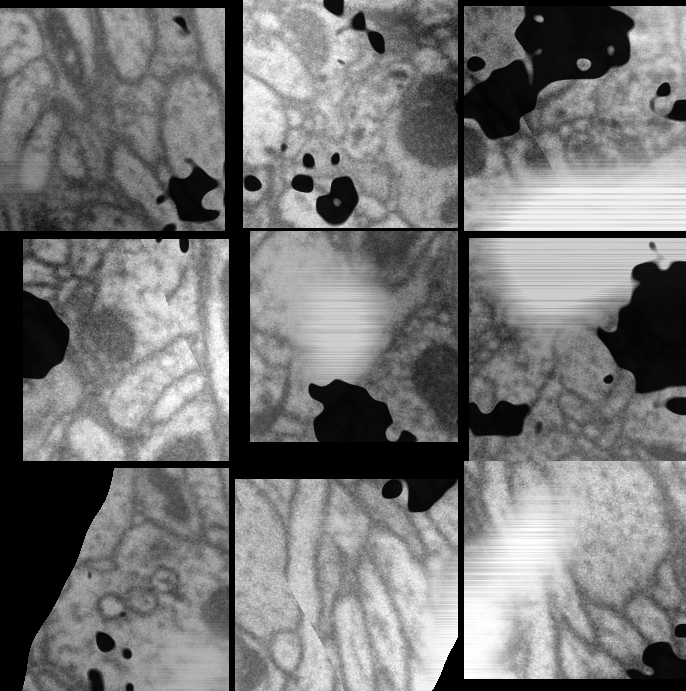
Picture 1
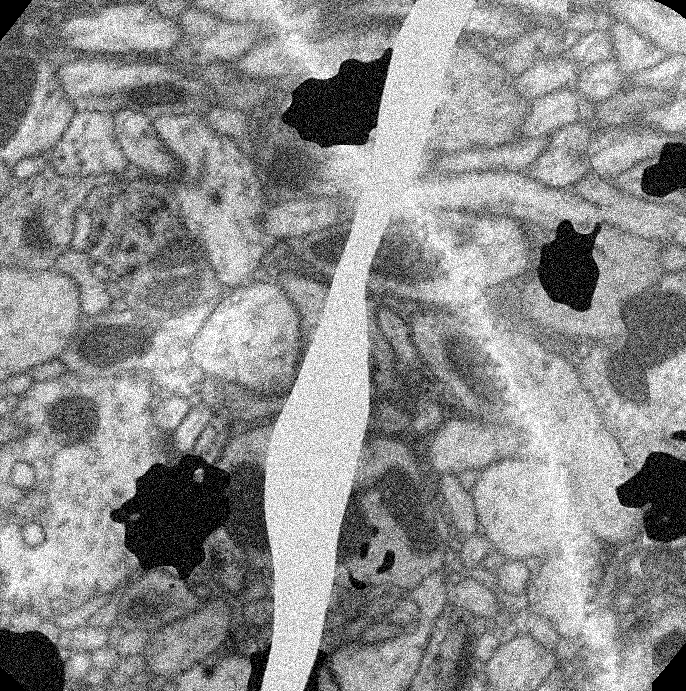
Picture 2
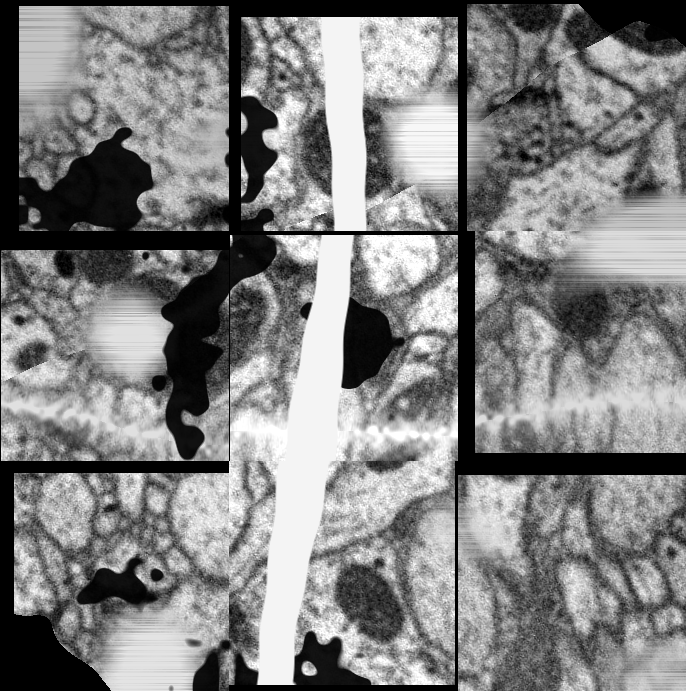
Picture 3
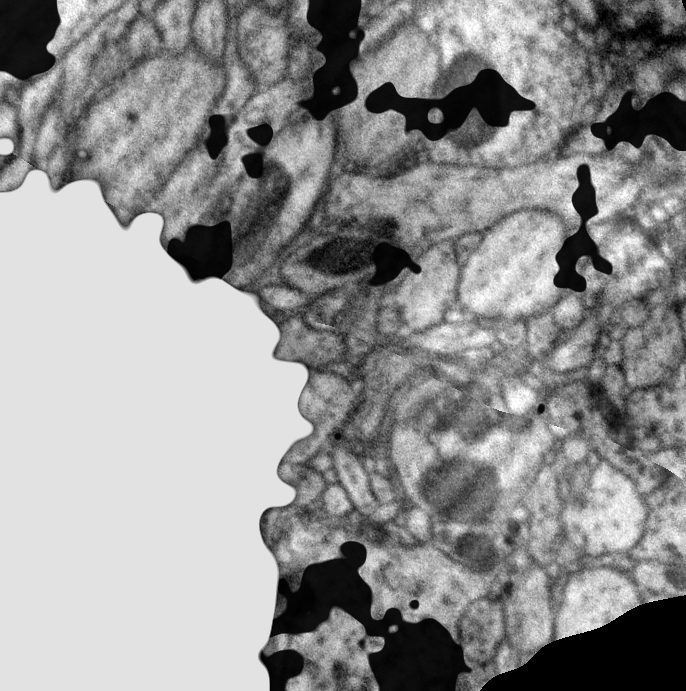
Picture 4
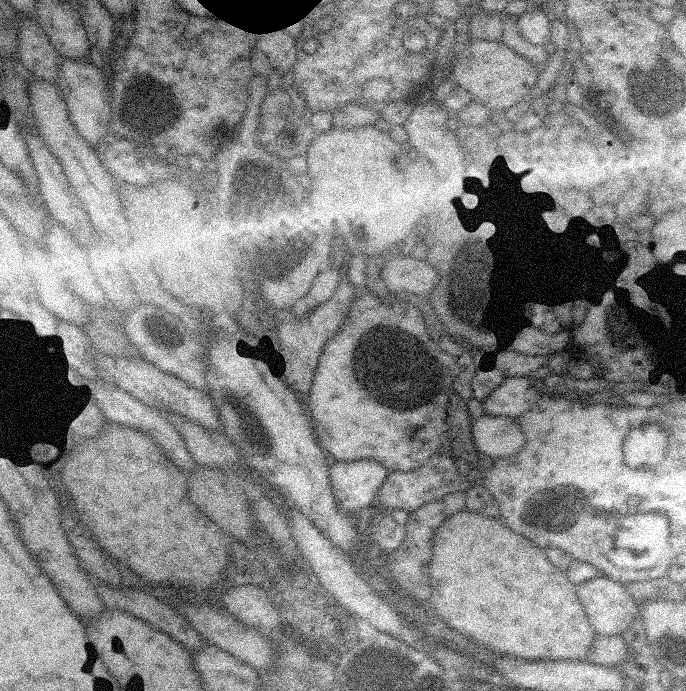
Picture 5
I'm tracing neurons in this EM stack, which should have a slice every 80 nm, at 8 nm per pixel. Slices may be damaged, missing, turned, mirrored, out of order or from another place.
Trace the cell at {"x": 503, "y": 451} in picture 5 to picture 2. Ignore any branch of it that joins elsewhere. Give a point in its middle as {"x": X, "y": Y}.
{"x": 169, "y": 412}

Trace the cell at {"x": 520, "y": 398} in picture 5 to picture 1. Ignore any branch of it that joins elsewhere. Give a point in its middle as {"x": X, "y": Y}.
{"x": 29, "y": 269}

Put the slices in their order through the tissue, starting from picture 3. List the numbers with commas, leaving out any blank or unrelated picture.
3, 4, 2, 1, 5

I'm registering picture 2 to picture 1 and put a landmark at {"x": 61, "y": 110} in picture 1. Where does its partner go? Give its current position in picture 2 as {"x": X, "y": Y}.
{"x": 171, "y": 117}

